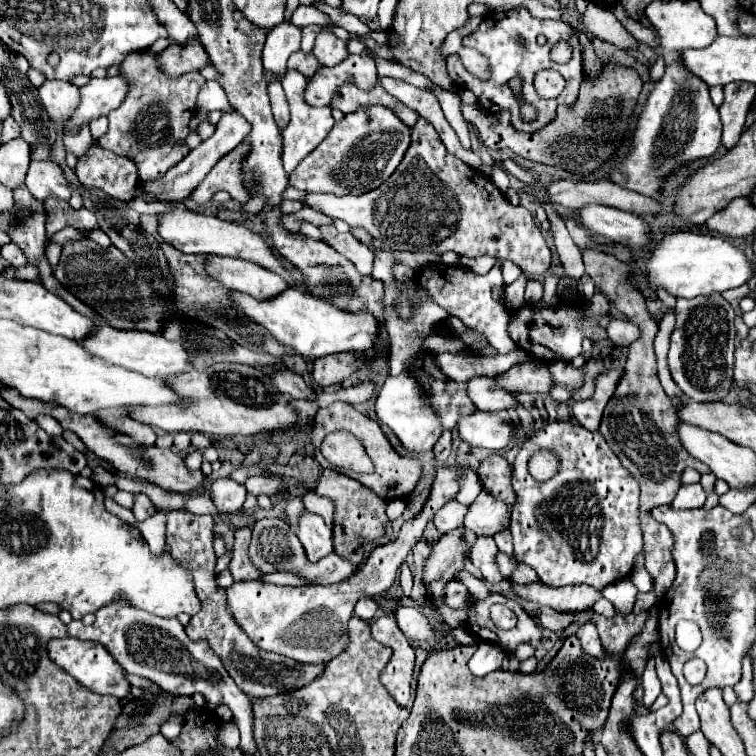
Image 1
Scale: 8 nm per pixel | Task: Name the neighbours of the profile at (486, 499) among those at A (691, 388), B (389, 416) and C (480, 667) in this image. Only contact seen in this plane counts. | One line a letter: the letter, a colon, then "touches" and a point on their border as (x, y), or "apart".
A: apart
B: apart
C: apart

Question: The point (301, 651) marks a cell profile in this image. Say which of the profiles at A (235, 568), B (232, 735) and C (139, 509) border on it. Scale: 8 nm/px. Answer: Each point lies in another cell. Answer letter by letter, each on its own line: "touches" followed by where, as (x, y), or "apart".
A: touches (247, 580)
B: apart
C: apart

